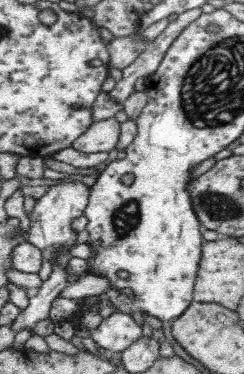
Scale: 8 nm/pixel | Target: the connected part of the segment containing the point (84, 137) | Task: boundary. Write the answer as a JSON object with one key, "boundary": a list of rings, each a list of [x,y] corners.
{"boundary":[[[115,118],[96,120],[93,125],[73,143],[82,153],[100,153],[116,147],[120,138],[120,123]]]}

